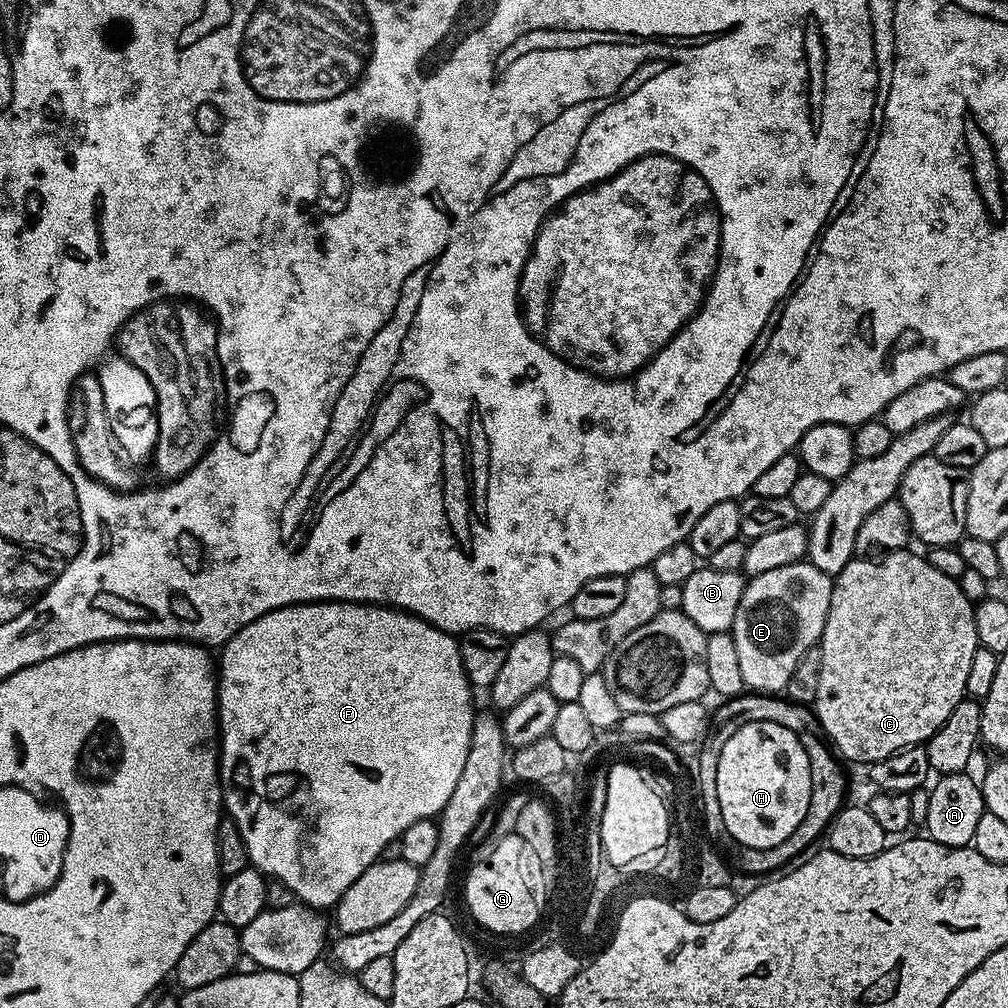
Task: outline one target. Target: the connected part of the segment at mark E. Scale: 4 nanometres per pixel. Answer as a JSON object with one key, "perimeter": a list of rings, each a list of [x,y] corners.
{"perimeter":[[[807,562],[766,570],[766,574],[753,576],[745,583],[742,602],[738,602],[738,614],[734,614],[730,629],[734,646],[738,646],[738,667],[742,670],[745,689],[767,694],[780,694],[787,689],[802,654],[820,643],[830,610],[833,583],[833,577]]]}

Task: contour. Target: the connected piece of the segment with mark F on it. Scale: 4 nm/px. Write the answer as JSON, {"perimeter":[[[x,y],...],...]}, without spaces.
{"perimeter":[[[318,600],[318,601],[316,601],[316,603],[315,603],[315,604],[288,604],[288,605],[286,605],[286,606],[285,606],[285,607],[284,607],[284,608],[279,608],[279,609],[278,609],[278,610],[274,610],[274,611],[273,611],[273,612],[267,612],[267,613],[266,613],[266,614],[262,614],[262,618],[258,618],[258,619],[257,619],[257,620],[255,620],[255,621],[254,621],[254,622],[250,622],[250,626],[246,626],[246,627],[245,627],[245,628],[243,628],[243,629],[242,629],[242,630],[238,630],[238,634],[234,634],[234,638],[230,638],[230,639],[229,639],[229,640],[228,640],[228,643],[227,643],[227,644],[225,644],[225,645],[223,645],[223,648],[222,648],[222,651],[221,651],[221,652],[220,652],[220,653],[219,653],[219,655],[220,655],[220,654],[221,654],[221,656],[218,656],[218,683],[217,683],[217,685],[216,685],[216,710],[217,710],[217,713],[218,713],[218,755],[219,755],[219,758],[220,758],[220,790],[221,790],[221,793],[222,793],[222,808],[223,808],[223,811],[224,811],[224,812],[225,812],[225,813],[226,813],[226,816],[227,816],[227,817],[228,817],[228,818],[230,818],[230,819],[232,819],[232,820],[233,820],[233,822],[234,822],[234,826],[236,826],[236,827],[237,827],[237,830],[238,830],[238,834],[239,834],[239,835],[240,835],[240,840],[241,840],[241,841],[242,841],[242,843],[243,843],[243,844],[244,844],[244,845],[245,845],[245,846],[246,846],[246,854],[247,854],[247,855],[248,855],[248,863],[249,863],[249,865],[251,865],[251,867],[253,867],[253,868],[256,868],[256,869],[257,869],[257,870],[258,870],[258,871],[259,871],[259,872],[262,872],[262,873],[264,873],[264,875],[265,875],[265,877],[268,877],[268,878],[271,878],[271,879],[273,879],[273,880],[277,880],[277,881],[278,881],[278,882],[282,882],[282,883],[283,883],[283,884],[285,884],[285,885],[286,885],[286,886],[290,886],[290,890],[294,890],[294,894],[295,894],[295,895],[296,895],[296,898],[297,898],[297,901],[299,901],[299,903],[301,903],[301,904],[306,904],[306,905],[308,905],[308,907],[309,907],[309,908],[315,908],[315,909],[317,909],[317,910],[328,910],[328,909],[331,909],[331,908],[332,908],[332,907],[333,907],[333,906],[334,906],[334,905],[335,905],[335,904],[337,904],[337,902],[338,902],[338,901],[340,901],[340,899],[341,899],[341,898],[342,898],[342,894],[346,894],[346,890],[347,890],[347,889],[348,889],[348,887],[349,887],[349,886],[350,886],[350,885],[352,885],[352,884],[353,884],[353,883],[354,883],[354,882],[355,882],[355,881],[356,881],[356,880],[357,880],[357,879],[358,879],[358,877],[360,877],[360,875],[362,875],[362,874],[363,874],[363,873],[364,873],[364,872],[365,872],[365,871],[366,871],[366,869],[368,869],[368,868],[369,868],[369,866],[371,866],[371,865],[372,865],[372,864],[374,864],[374,863],[376,863],[376,861],[377,861],[377,860],[379,860],[379,859],[380,859],[380,855],[381,855],[381,854],[382,854],[382,846],[386,846],[386,842],[394,842],[394,841],[395,841],[395,840],[399,840],[399,839],[400,839],[400,835],[401,835],[401,834],[402,834],[402,833],[404,833],[404,831],[406,831],[406,830],[407,830],[407,829],[408,829],[408,828],[409,828],[409,827],[410,827],[410,826],[414,826],[414,822],[418,822],[418,821],[419,821],[419,820],[430,820],[430,819],[433,819],[433,818],[436,818],[436,817],[439,817],[439,815],[440,815],[440,811],[441,811],[441,810],[443,810],[443,809],[444,809],[444,807],[445,807],[445,806],[446,806],[446,802],[450,802],[450,794],[454,794],[454,786],[455,786],[455,784],[456,784],[456,783],[457,783],[457,782],[458,782],[458,778],[462,778],[462,762],[466,762],[466,750],[470,750],[470,738],[471,738],[471,737],[472,737],[472,718],[473,718],[473,715],[474,715],[474,707],[473,707],[473,708],[472,708],[472,695],[474,695],[474,689],[473,689],[473,687],[472,687],[472,685],[471,685],[471,684],[469,684],[469,683],[468,683],[468,679],[467,679],[467,678],[466,678],[466,674],[465,674],[465,673],[464,673],[464,671],[463,671],[463,670],[462,670],[462,658],[461,658],[461,657],[460,657],[460,645],[459,645],[459,643],[458,643],[458,640],[457,640],[457,637],[456,637],[456,636],[455,636],[455,635],[453,635],[453,633],[450,633],[450,632],[444,632],[444,631],[443,631],[443,630],[441,630],[441,628],[436,628],[436,627],[434,627],[434,626],[433,626],[433,624],[428,624],[428,623],[427,623],[427,622],[425,622],[425,620],[421,620],[421,619],[420,619],[420,617],[418,617],[418,616],[414,616],[414,615],[412,615],[412,613],[410,613],[410,612],[401,612],[401,611],[400,611],[400,609],[399,609],[399,608],[390,608],[390,607],[387,607],[387,606],[381,606],[381,605],[379,605],[379,604],[348,604],[348,603],[346,603],[346,602],[345,602],[345,600]]]}

